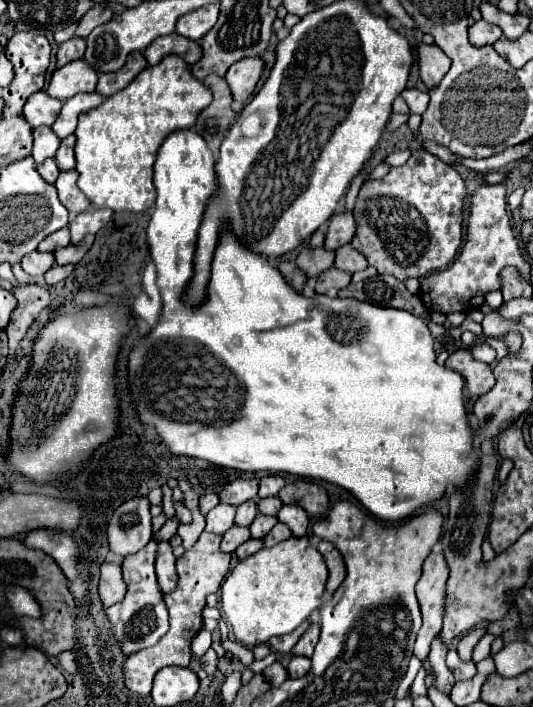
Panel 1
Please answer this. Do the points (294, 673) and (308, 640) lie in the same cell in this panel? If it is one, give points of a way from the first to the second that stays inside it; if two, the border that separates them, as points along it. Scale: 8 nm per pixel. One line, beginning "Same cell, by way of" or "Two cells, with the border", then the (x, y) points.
Two cells, with the border (289, 657), (303, 656), (312, 658)

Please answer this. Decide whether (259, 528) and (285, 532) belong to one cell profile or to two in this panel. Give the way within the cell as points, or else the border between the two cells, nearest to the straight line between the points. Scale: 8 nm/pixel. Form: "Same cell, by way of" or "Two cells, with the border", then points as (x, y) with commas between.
Two cells, with the border (263, 540), (271, 532), (271, 529), (278, 522)

